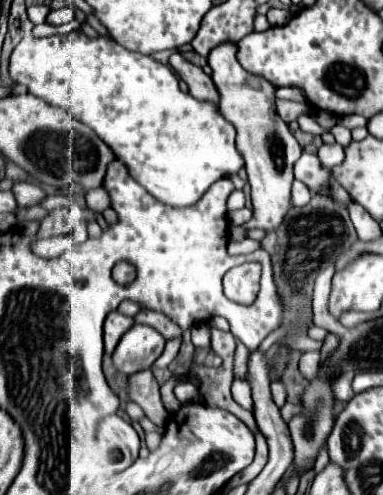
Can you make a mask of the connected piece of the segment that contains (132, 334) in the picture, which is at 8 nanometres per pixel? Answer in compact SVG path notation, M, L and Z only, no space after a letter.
M134 325L124 333L116 347L112 361L114 367L126 375L148 369L164 351L164 337L146 325Z

